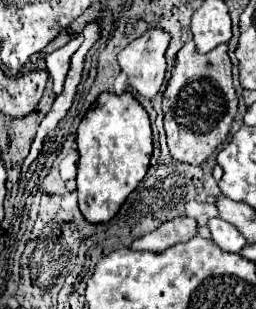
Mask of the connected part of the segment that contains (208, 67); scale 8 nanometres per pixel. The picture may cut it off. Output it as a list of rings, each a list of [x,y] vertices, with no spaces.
[[[186,42],[180,48],[180,52],[176,54],[176,66],[174,66],[170,82],[164,90],[164,102],[162,102],[168,148],[170,148],[170,154],[174,160],[188,162],[188,164],[204,164],[206,158],[220,144],[224,144],[226,138],[230,136],[230,128],[232,128],[234,116],[238,112],[238,98],[236,98],[236,92],[232,86],[232,62],[226,52],[228,52],[228,46],[220,44],[220,46],[216,46],[216,50],[210,50],[208,54],[200,54],[194,48],[194,42]]]

